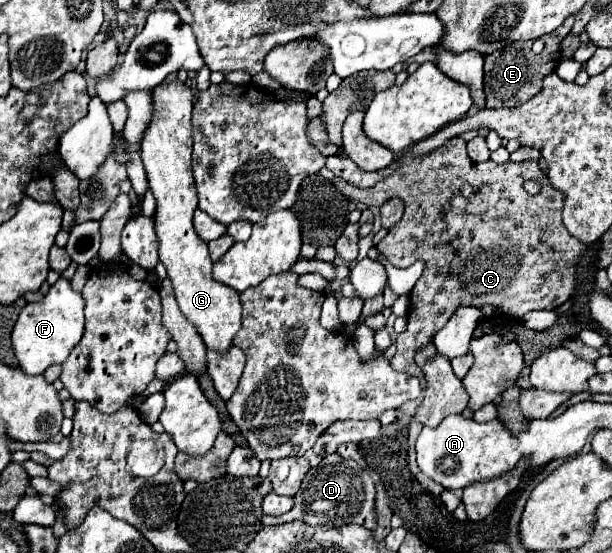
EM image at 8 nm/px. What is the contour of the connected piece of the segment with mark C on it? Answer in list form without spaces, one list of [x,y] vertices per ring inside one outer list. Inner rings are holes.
[[[457,136],[449,138],[443,146],[431,150],[429,154],[405,154],[401,158],[401,166],[371,188],[355,188],[353,184],[347,184],[339,178],[333,178],[333,182],[349,200],[357,200],[365,206],[379,206],[389,198],[401,198],[405,202],[401,224],[395,224],[389,234],[377,244],[377,250],[397,268],[407,268],[417,260],[425,262],[423,276],[411,290],[407,330],[401,332],[395,340],[397,354],[391,360],[391,366],[399,372],[417,378],[423,376],[421,368],[415,364],[415,350],[431,342],[431,336],[447,324],[447,320],[459,306],[495,304],[505,314],[523,318],[531,310],[553,310],[567,302],[575,292],[577,266],[581,254],[587,250],[587,244],[575,240],[563,226],[563,194],[557,188],[551,188],[547,174],[543,174],[539,164],[533,160],[507,164],[495,164],[493,160],[487,160],[477,164],[467,156],[465,140]],[[525,180],[539,182],[539,194],[531,196],[523,188]]]

